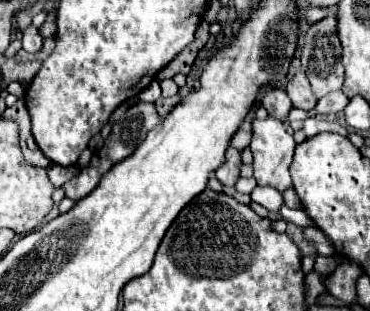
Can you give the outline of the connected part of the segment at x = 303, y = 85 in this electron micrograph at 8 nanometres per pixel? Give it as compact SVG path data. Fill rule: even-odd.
M304 71L296 73L294 79L288 81L288 85L286 85L286 93L288 93L288 97L292 99L292 103L294 103L296 109L306 109L306 111L314 109L316 97L312 97L310 91L312 91L312 89L308 87L308 79L306 79Z

